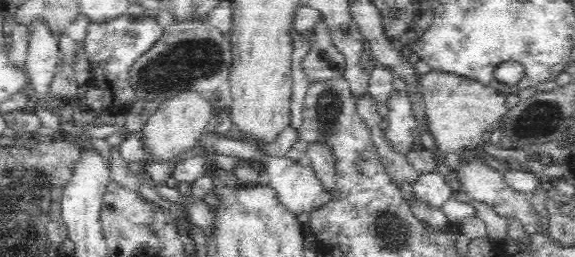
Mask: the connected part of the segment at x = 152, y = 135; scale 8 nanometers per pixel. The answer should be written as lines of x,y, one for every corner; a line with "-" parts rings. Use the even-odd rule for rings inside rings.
196,89
179,90
155,108
143,129
143,141
156,161
170,160
199,144
213,117
214,106
206,93

